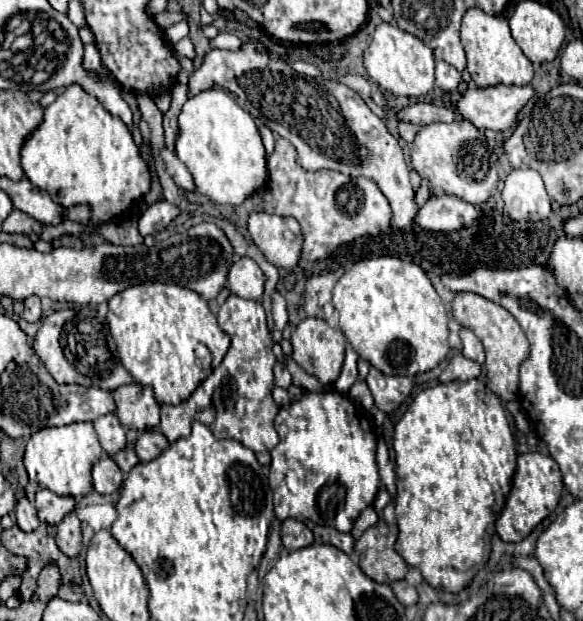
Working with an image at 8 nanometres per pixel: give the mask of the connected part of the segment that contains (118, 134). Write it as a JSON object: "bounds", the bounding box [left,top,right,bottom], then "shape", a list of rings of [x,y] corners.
{"bounds":[21,85,151,223],"shape":[[[79,85],[67,87],[45,109],[43,123],[21,149],[21,167],[27,179],[41,191],[47,191],[63,209],[69,209],[73,205],[89,205],[93,209],[91,223],[107,223],[115,217],[125,215],[135,201],[149,193],[151,187],[151,171],[143,161],[127,125],[119,117],[111,115],[93,95],[83,91],[83,87]]]}

